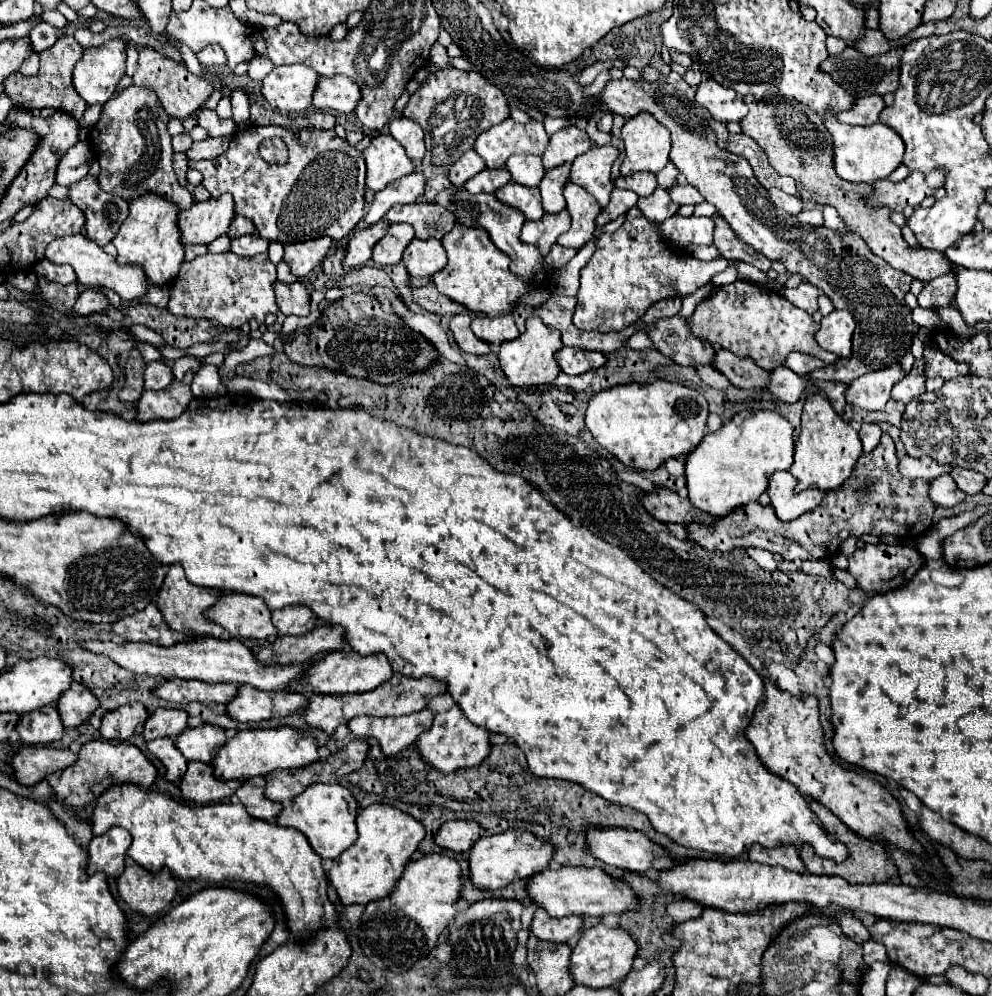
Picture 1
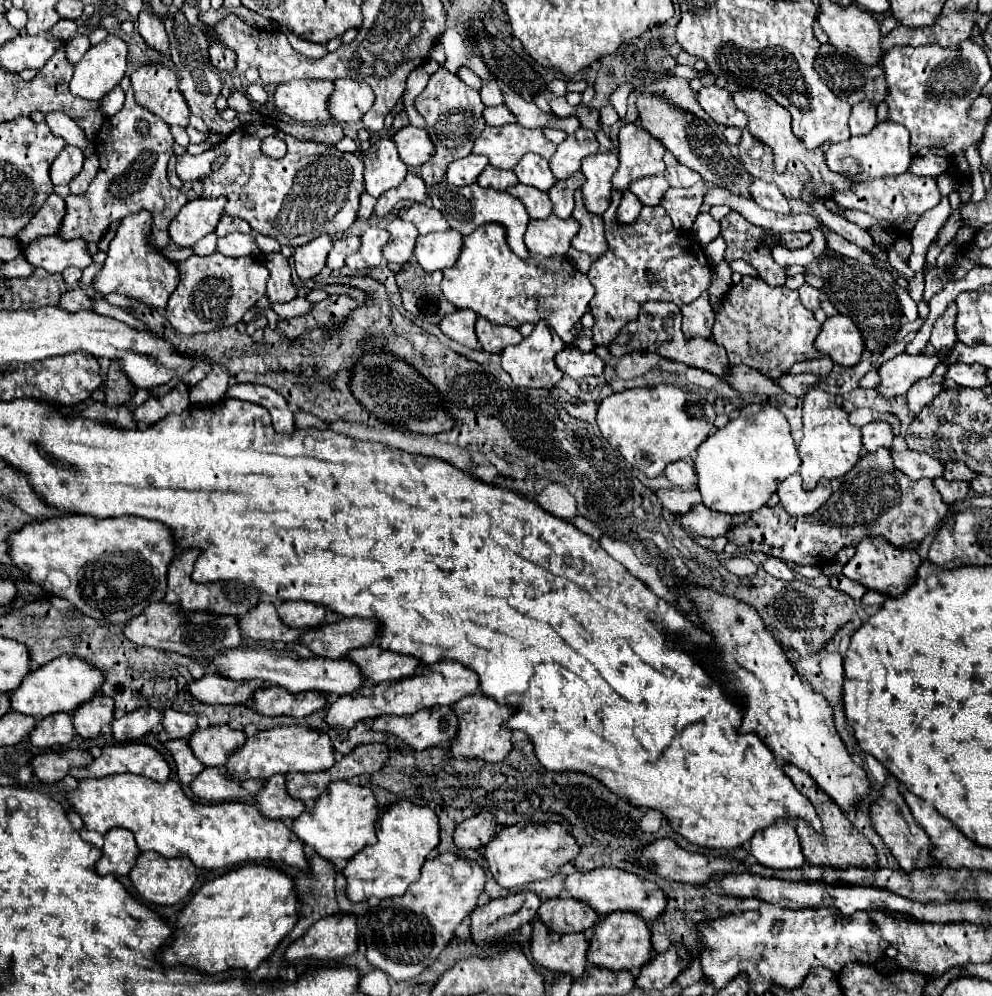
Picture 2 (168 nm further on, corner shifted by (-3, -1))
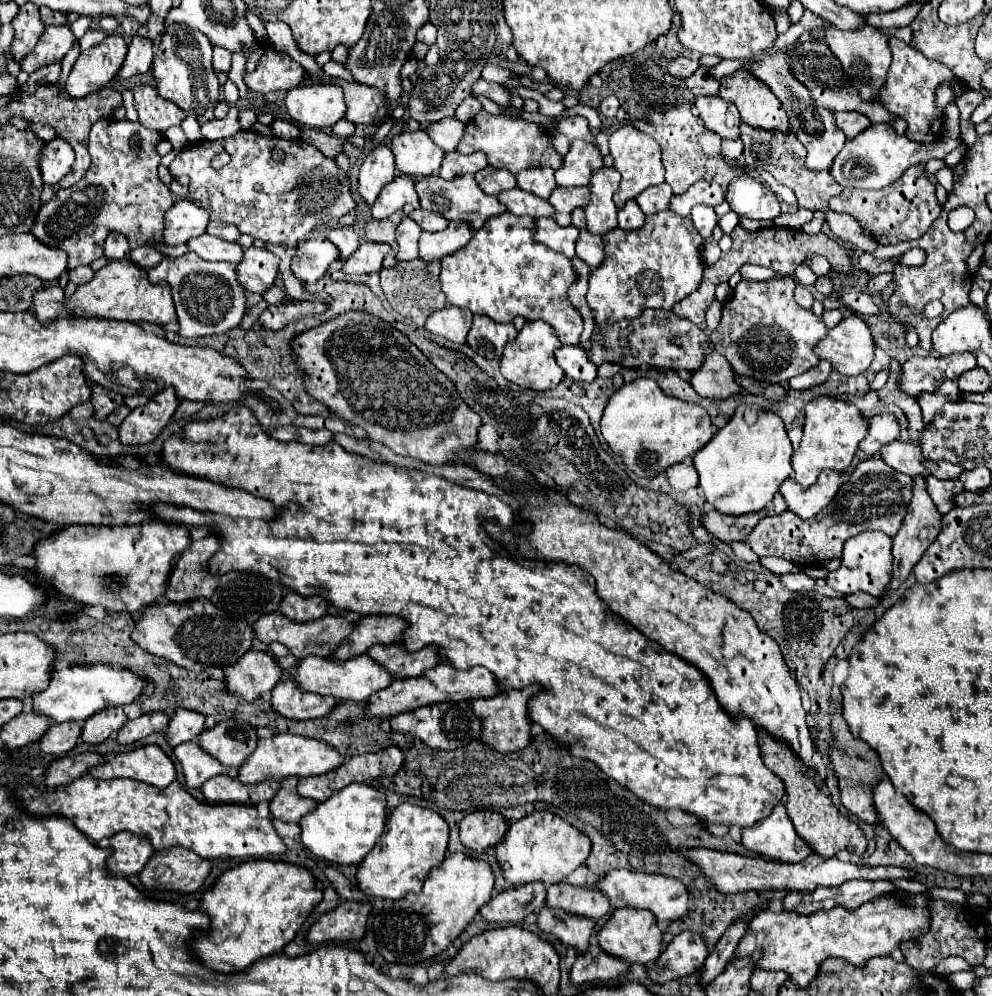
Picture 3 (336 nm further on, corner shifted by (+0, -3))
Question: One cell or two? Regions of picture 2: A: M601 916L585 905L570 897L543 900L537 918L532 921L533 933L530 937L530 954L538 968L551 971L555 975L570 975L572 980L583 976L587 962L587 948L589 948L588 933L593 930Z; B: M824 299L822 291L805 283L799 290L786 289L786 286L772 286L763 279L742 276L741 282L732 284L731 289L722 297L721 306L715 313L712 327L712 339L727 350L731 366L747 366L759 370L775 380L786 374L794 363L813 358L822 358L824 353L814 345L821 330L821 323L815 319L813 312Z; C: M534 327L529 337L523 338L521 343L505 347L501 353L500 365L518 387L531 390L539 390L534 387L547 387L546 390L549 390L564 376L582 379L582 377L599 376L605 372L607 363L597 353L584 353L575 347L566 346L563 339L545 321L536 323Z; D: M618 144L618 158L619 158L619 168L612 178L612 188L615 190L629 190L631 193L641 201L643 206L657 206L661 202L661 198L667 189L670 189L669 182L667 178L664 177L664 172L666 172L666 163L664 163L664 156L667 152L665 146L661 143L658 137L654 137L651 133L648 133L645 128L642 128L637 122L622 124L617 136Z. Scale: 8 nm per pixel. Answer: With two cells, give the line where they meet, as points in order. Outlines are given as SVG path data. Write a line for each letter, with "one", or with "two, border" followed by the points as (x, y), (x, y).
A: two, border (537, 917), (550, 930), (555, 932), (585, 931), (587, 933)
B: two, border (798, 290), (797, 294), (800, 302), (812, 312)
C: two, border (566, 346), (554, 357), (554, 363), (564, 375)
D: two, border (663, 176), (643, 176), (631, 182), (627, 187), (628, 189)

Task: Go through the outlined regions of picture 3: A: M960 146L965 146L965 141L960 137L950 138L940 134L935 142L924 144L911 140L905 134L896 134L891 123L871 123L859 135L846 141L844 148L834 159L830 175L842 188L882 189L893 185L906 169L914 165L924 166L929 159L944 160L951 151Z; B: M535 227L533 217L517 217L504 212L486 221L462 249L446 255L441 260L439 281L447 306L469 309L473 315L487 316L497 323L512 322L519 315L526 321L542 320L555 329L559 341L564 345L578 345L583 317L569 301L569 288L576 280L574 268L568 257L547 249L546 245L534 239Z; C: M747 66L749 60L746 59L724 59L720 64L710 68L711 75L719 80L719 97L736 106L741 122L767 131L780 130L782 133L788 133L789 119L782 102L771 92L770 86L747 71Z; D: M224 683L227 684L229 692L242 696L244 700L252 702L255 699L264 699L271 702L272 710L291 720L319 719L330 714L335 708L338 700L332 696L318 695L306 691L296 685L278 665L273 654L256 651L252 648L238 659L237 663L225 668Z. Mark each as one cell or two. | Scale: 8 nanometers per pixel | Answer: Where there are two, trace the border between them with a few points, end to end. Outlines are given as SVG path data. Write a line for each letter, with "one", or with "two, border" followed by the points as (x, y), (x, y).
A: one
B: one
C: two, border (746, 68), (737, 68), (733, 72), (725, 74), (719, 80)
D: two, border (286, 675), (271, 689), (271, 701)

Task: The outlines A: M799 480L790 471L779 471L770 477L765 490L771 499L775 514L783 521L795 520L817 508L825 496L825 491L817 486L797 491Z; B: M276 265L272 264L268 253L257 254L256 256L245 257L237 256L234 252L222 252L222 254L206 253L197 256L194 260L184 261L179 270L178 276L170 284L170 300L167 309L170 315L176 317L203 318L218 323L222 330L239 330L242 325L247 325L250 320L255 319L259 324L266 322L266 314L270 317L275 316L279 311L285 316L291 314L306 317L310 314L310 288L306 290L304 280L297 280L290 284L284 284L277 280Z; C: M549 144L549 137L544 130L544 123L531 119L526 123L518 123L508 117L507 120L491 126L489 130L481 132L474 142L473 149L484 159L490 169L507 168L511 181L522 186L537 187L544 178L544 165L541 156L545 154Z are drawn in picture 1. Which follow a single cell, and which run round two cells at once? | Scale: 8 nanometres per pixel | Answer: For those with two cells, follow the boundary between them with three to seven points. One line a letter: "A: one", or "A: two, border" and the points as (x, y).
A: one
B: two, border (275, 278), (272, 282), (272, 289), (279, 310)
C: two, border (540, 157), (530, 153), (514, 153), (505, 162), (505, 166)

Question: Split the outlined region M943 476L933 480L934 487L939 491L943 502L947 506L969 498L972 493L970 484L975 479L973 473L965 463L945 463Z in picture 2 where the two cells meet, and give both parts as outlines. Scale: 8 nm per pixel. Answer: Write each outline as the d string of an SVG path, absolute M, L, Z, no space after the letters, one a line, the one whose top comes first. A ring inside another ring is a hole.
M945 463L943 478L949 481L972 483L976 473L973 473L965 463Z
M941 476L933 480L933 484L947 506L964 501L972 495L970 483L949 481Z

